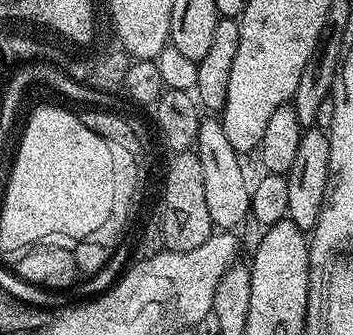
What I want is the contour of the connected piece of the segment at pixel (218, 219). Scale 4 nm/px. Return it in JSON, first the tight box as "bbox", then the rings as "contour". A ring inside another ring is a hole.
{"bbox":[195,115,251,231],"contour":[[[213,115],[201,118],[195,152],[199,167],[203,167],[203,188],[207,198],[207,212],[211,215],[214,226],[221,231],[237,231],[251,214],[251,181],[245,178],[245,169],[241,166],[242,154],[236,153],[223,132],[220,120]]]}

